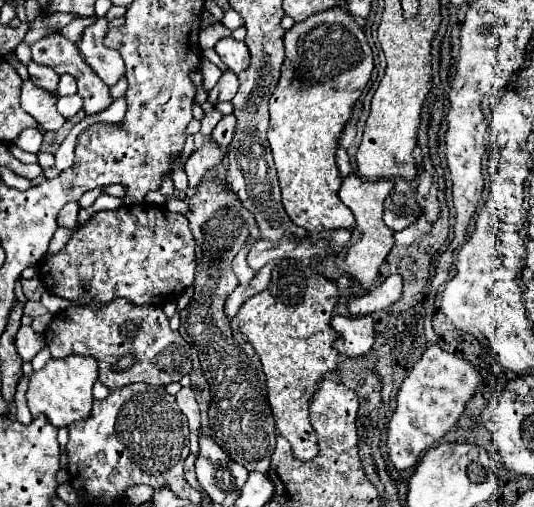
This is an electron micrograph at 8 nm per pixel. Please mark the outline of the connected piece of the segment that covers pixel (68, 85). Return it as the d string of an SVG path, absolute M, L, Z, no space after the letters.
M63 74L59 76L59 84L57 84L57 96L69 96L69 94L75 94L77 90L77 84L75 84L75 78L69 76L69 74Z

